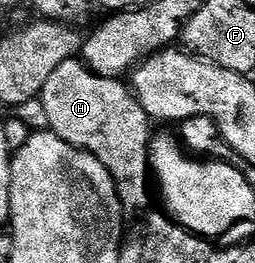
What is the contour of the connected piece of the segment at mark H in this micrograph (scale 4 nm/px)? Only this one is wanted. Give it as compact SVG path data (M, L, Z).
M71 58L47 78L47 86L43 86L39 97L39 105L45 111L48 131L53 132L72 148L89 152L105 167L112 177L113 186L117 191L117 203L122 209L145 208L149 204L149 188L151 192L151 169L149 166L149 145L151 143L151 121L143 110L141 103L128 87L121 85L117 78L103 78L89 69L84 62Z

